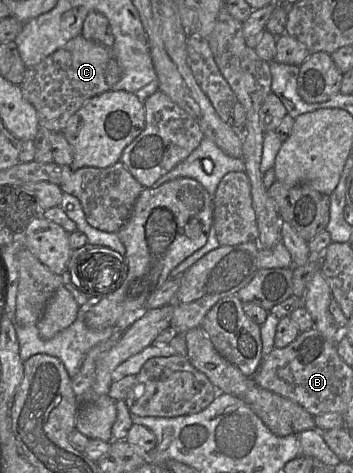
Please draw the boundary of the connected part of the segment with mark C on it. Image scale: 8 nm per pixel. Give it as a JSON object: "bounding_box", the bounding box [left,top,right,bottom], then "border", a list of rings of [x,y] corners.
{"bounding_box":[19,34,122,132],"border":[[[80,34],[39,64],[27,68],[19,86],[24,97],[35,108],[40,127],[52,132],[62,132],[71,116],[87,100],[109,91],[121,75],[122,70],[111,48]]]}

